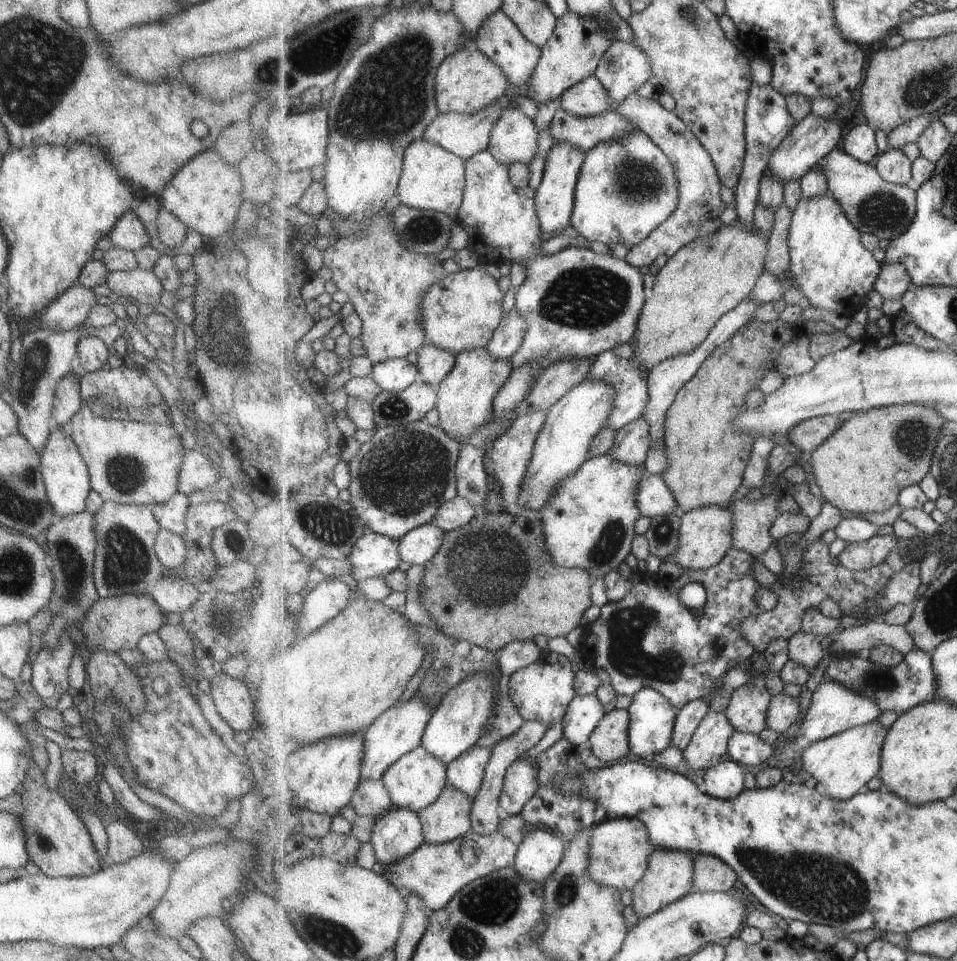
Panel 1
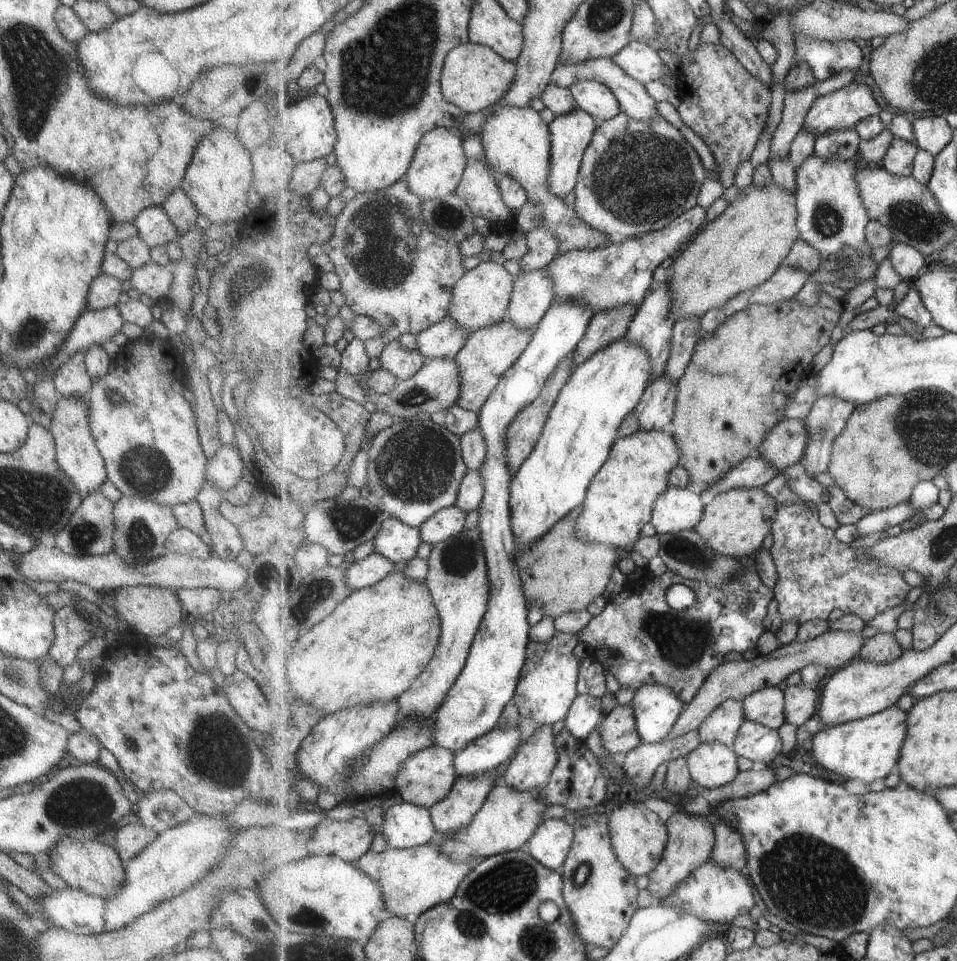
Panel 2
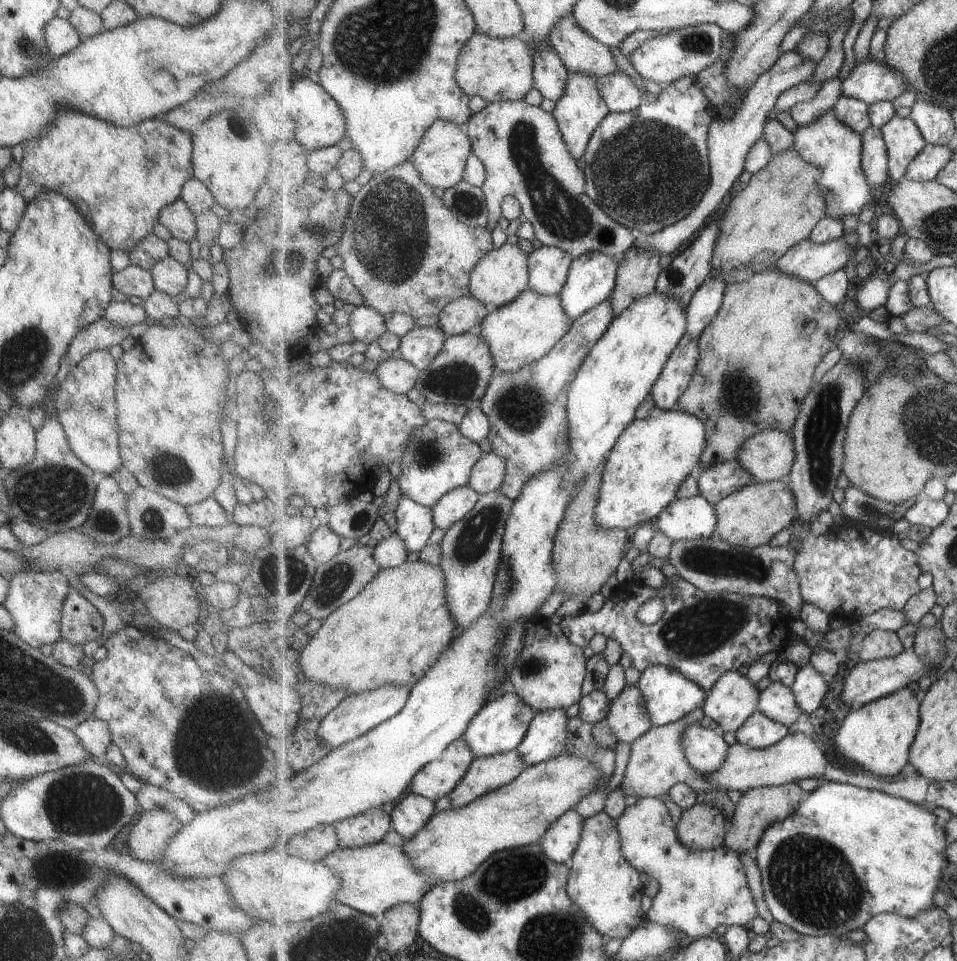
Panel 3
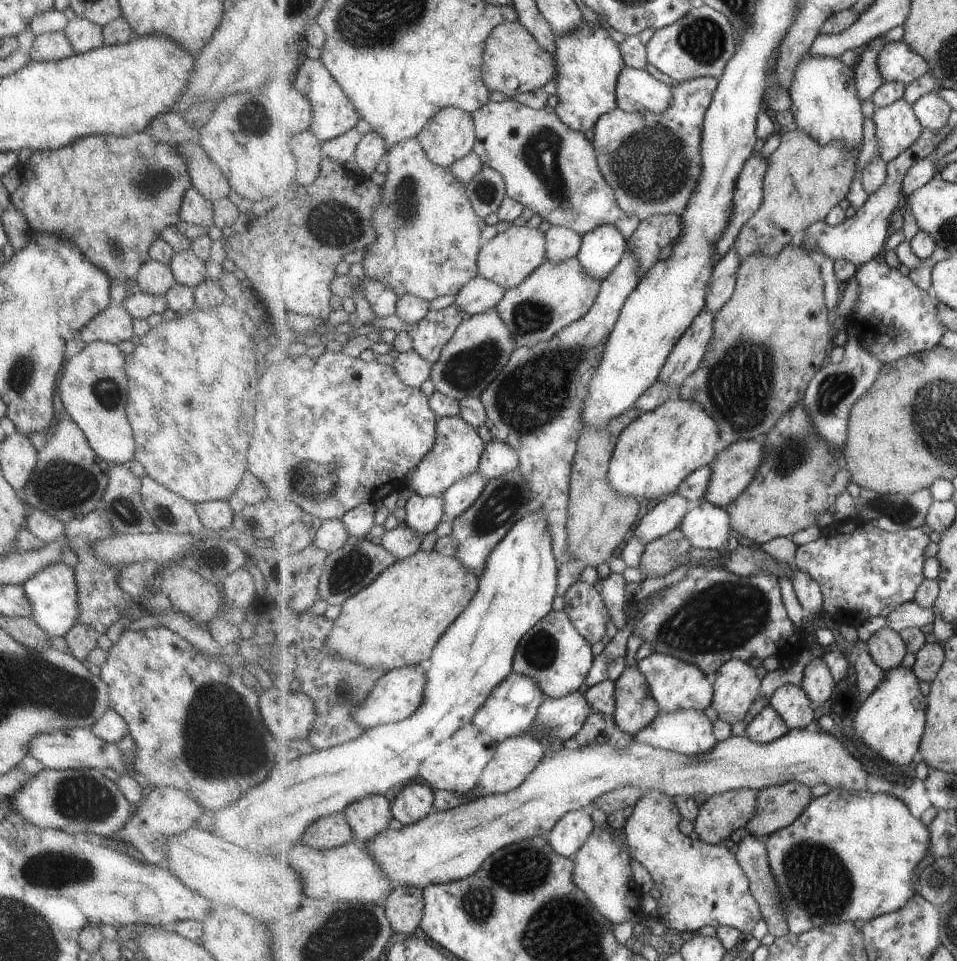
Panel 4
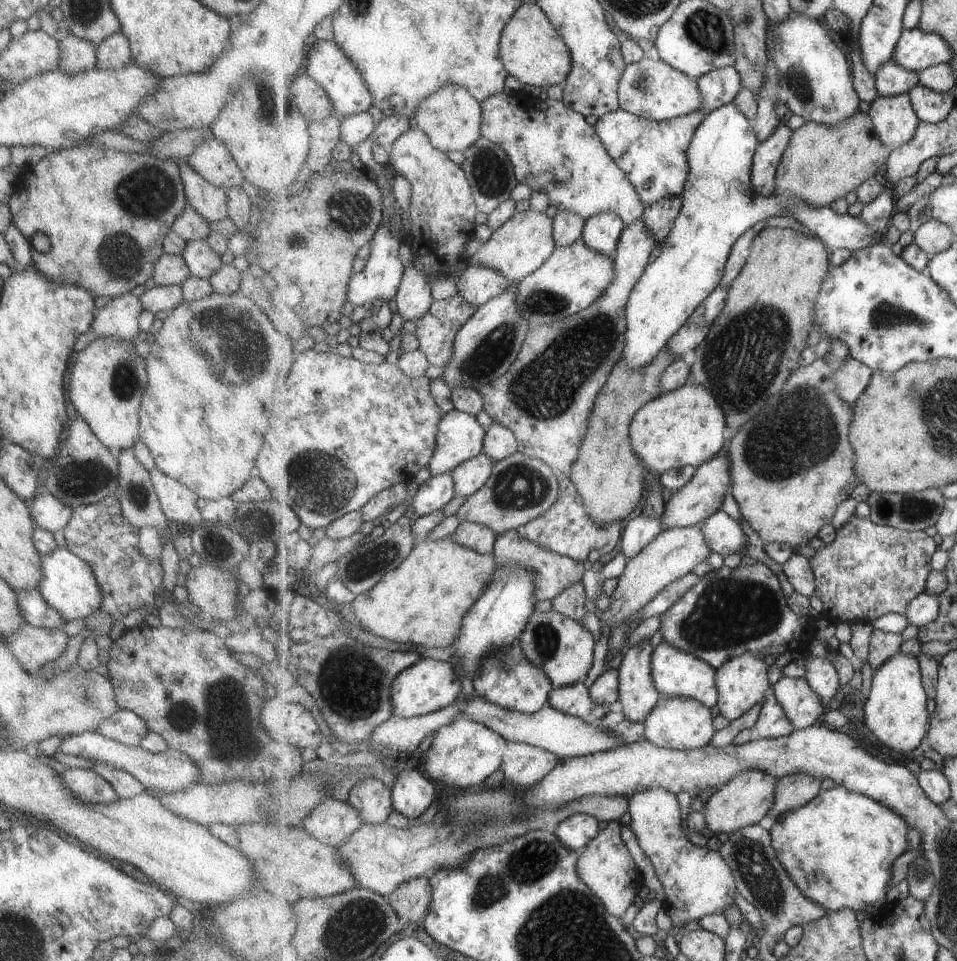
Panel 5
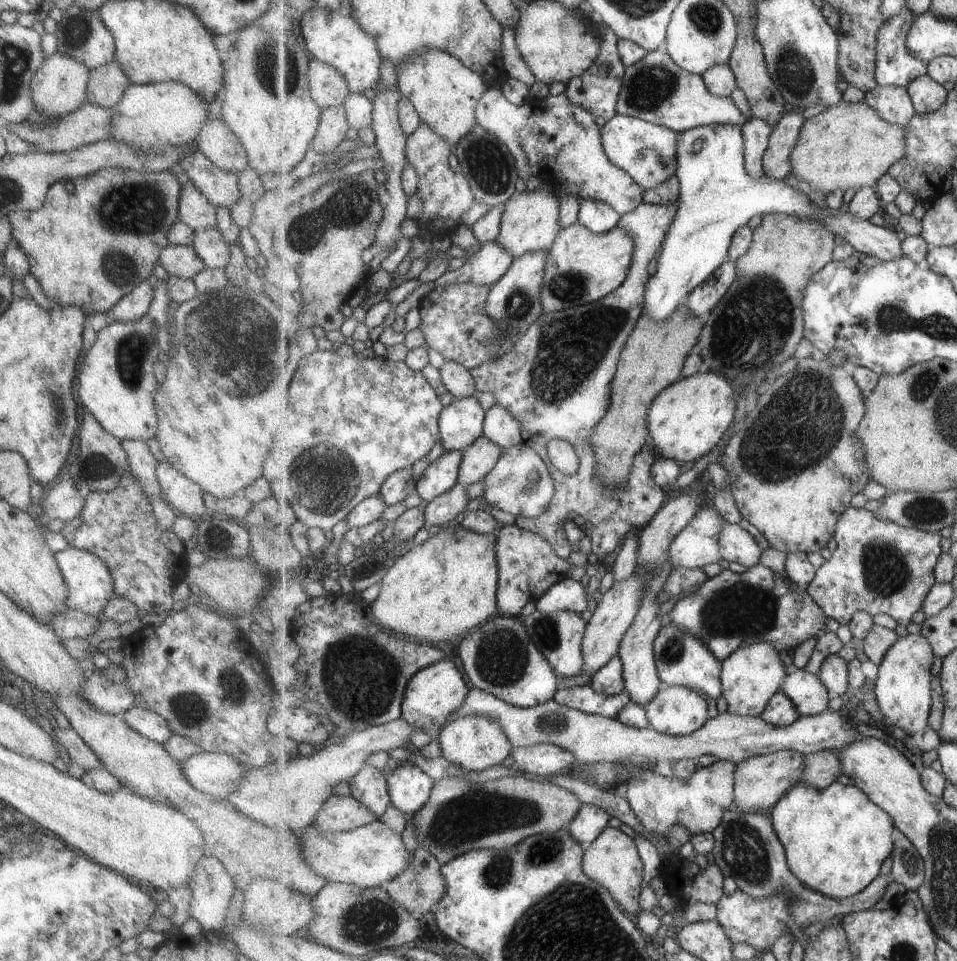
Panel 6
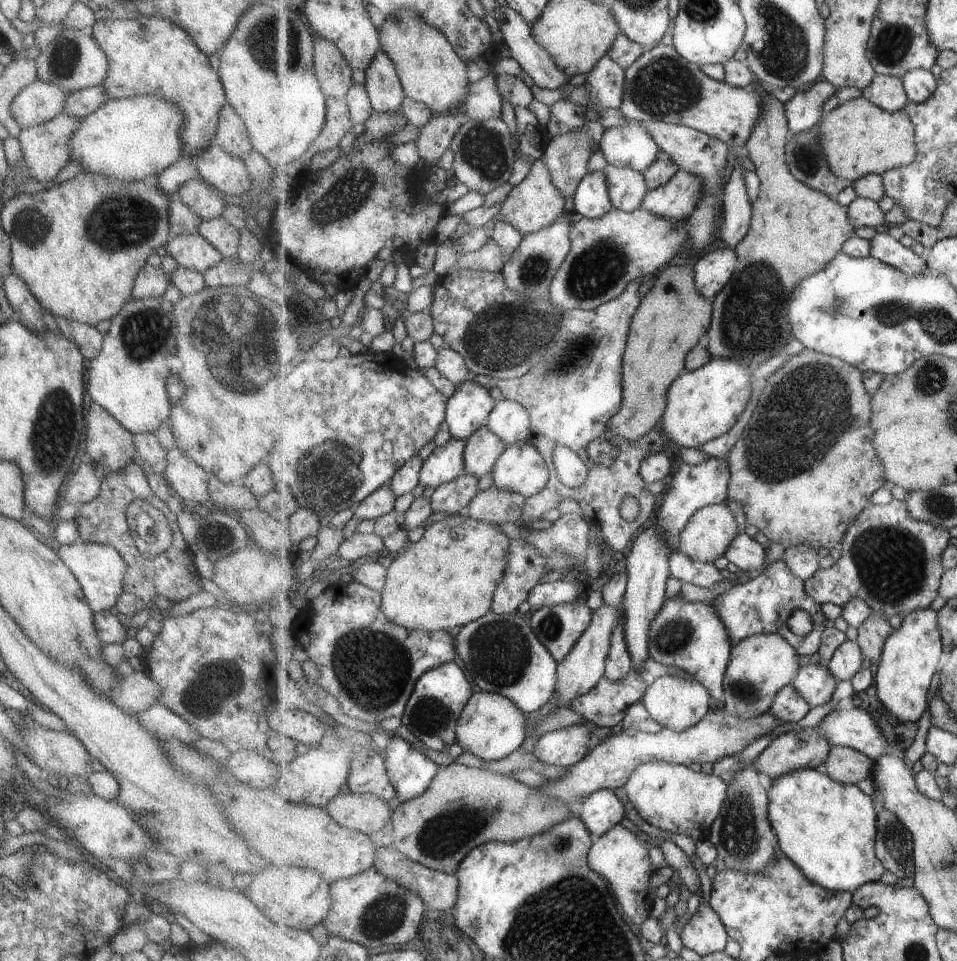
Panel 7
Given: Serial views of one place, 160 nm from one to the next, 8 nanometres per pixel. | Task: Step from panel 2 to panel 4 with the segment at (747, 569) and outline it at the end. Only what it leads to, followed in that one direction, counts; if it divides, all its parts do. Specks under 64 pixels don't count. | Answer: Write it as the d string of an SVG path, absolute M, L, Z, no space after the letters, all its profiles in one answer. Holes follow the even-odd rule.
M725 566L691 567L680 582L653 592L649 598L635 602L635 611L630 608L630 604L631 601L626 607L627 620L636 624L634 633L641 637L642 642L651 644L653 652L669 654L699 666L700 670L711 677L732 659L749 661L758 658L764 661L770 656L777 657L778 650L786 644L795 643L799 634L783 604L779 580L769 572L743 577L733 574ZM578 581L564 597L564 611L591 645L607 634L608 617L613 622L601 592L587 582Z

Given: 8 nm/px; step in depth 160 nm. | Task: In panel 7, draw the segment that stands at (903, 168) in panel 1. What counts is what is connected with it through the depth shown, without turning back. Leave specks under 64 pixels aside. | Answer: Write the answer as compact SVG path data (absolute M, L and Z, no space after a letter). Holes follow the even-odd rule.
M878 74L875 80L862 90L861 96L892 113L904 109L910 101L902 79L889 75Z

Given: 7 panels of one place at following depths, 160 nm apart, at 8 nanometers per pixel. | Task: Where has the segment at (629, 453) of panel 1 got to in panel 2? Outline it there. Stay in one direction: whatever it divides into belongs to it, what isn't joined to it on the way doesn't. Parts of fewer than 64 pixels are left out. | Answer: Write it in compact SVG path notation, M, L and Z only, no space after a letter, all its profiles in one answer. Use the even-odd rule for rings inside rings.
M663 370L655 377L643 394L635 413L640 420L640 430L652 431L671 428L676 411L679 385Z

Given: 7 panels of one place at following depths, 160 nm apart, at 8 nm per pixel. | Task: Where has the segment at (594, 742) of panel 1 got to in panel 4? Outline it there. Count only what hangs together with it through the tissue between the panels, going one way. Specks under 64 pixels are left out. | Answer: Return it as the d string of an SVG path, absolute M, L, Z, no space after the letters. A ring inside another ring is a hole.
M638 664L629 666L616 683L616 710L613 718L623 732L636 735L659 717L661 708L651 695L646 676Z

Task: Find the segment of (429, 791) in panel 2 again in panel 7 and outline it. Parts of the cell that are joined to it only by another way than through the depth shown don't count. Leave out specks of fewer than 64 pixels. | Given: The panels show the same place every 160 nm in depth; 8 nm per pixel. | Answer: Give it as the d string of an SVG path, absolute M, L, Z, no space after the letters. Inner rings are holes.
M476 690L458 720L458 742L483 760L501 760L525 742L527 714L507 695Z

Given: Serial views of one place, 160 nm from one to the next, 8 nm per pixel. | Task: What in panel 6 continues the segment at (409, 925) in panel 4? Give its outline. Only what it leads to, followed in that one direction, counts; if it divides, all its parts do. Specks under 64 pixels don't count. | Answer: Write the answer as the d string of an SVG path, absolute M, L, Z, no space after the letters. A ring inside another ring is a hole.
M419 848L413 852L408 867L384 887L397 902L403 903L418 917L435 912L438 902L445 896L447 883L442 873L442 864Z

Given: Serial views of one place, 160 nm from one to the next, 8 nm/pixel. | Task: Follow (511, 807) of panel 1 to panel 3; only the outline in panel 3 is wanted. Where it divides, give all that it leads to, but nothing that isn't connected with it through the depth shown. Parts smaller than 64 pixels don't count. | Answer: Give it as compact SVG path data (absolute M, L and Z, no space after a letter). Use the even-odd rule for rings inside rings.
M567 709L539 711L531 721L527 736L518 746L528 767L566 752L572 737Z

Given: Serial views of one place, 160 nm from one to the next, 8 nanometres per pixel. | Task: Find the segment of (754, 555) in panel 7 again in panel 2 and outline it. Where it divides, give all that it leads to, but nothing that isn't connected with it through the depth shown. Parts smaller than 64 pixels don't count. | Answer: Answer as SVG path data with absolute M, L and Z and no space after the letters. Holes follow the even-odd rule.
M670 486L654 506L652 523L657 535L697 528L703 520L707 499L696 488L680 489Z

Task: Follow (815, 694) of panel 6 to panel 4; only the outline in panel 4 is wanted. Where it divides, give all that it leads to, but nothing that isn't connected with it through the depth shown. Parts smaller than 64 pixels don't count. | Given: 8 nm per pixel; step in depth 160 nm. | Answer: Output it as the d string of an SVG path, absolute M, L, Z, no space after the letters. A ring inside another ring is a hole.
M786 684L775 690L769 705L779 712L790 729L805 729L817 721L816 705L800 685Z

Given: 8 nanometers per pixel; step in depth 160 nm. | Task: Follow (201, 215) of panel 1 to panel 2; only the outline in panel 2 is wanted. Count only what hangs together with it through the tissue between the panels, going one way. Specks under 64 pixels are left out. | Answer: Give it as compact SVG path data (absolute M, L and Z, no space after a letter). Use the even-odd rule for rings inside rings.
M217 125L199 138L190 157L178 188L194 202L198 214L217 227L245 218L249 214L247 188L251 182L251 164L249 152L236 139L234 132Z

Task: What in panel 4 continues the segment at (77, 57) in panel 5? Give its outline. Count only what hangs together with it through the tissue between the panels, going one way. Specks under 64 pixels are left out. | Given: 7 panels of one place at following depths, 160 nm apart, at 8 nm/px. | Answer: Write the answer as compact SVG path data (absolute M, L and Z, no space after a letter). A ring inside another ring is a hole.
M81 17L67 21L62 33L69 41L73 54L86 53L102 44L102 28Z

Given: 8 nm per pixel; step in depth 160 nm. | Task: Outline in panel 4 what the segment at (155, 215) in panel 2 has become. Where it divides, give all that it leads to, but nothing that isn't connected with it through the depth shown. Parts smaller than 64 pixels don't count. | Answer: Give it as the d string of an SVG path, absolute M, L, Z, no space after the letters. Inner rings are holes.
M189 186L184 190L180 200L178 217L184 223L209 227L212 222L212 203L200 196L199 192Z

